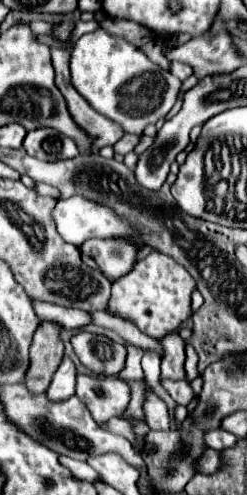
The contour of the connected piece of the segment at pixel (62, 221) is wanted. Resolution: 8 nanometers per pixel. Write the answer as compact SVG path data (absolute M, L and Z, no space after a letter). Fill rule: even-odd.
M69 197L69 199L59 199L57 205L55 205L55 211L51 213L53 215L53 223L55 223L55 229L59 231L59 235L71 243L71 245L81 245L85 239L95 239L95 237L127 237L127 239L133 239L137 241L139 245L143 245L143 241L139 241L139 237L127 227L127 221L121 219L119 215L115 215L113 209L109 207L103 207L101 203L95 203L95 201L89 201L85 197Z

